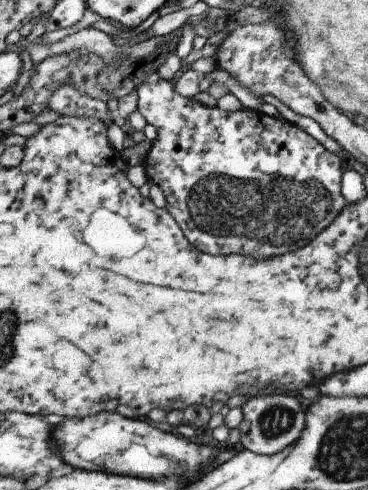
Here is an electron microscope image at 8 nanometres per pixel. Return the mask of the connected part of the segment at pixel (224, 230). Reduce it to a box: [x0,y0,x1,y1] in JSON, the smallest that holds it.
[136,72,347,260]

